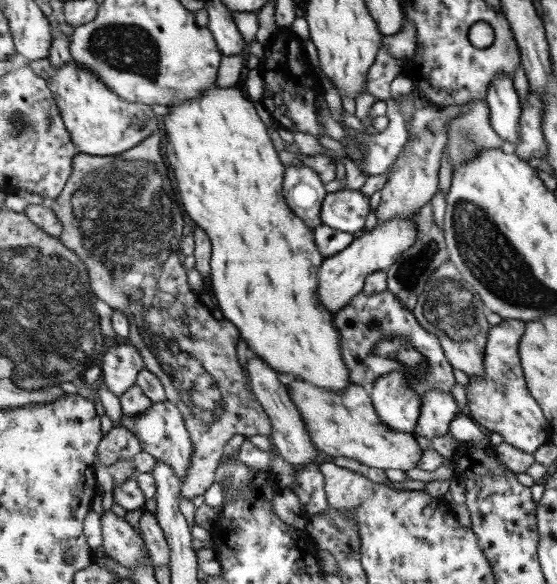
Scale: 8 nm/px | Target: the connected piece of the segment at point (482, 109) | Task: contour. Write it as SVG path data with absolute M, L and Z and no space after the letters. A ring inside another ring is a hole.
M473 99L470 104L466 106L454 106L454 107L466 107L468 112L464 112L460 118L454 118L450 120L448 124L448 142L446 142L447 155L449 158L450 170L453 175L456 175L456 171L460 169L461 163L464 163L467 159L478 157L482 153L482 149L502 149L502 151L511 150L511 145L502 139L498 132L494 130L492 120L490 120L490 107L484 99Z

